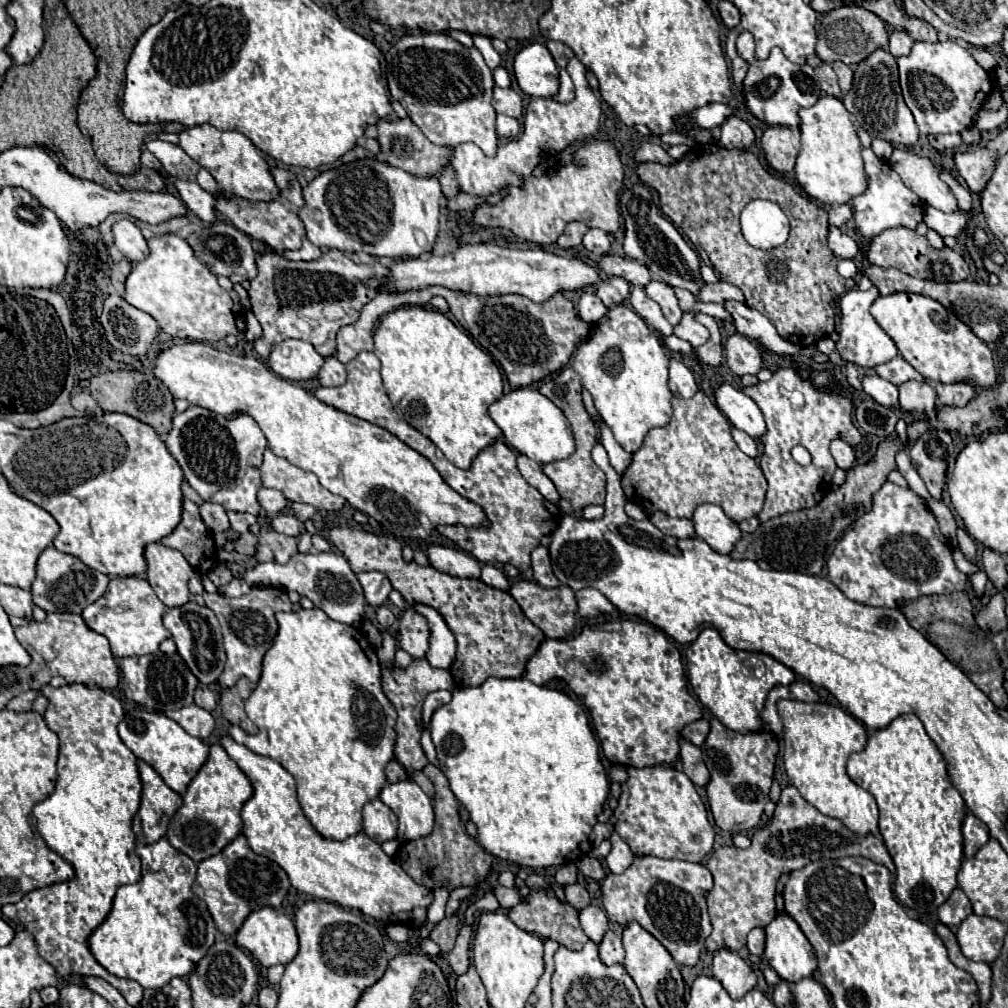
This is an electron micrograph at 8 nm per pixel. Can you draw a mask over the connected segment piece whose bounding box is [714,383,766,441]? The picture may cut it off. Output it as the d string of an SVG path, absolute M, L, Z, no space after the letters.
M720 383L720 387L714 391L714 397L718 409L728 417L728 421L736 429L760 441L760 437L766 433L766 423L762 411L750 397L746 397L742 391L734 389L728 383Z

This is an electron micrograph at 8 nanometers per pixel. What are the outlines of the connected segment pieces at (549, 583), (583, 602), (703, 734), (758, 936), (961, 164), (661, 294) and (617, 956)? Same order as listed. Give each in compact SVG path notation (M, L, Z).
M536 547L536 549L532 551L532 571L534 571L534 579L538 581L538 585L548 587L548 589L560 585L560 581L552 575L548 551L546 551L544 547Z
M580 589L576 591L576 601L578 601L578 613L582 617L596 617L600 613L612 613L614 605L596 589Z
M698 719L696 723L690 723L688 727L684 727L680 733L682 737L686 737L690 743L694 745L702 745L708 737L708 731L710 731L710 721L708 719Z
M754 927L748 933L748 950L752 955L762 955L764 953L764 945L766 945L766 933L762 927Z
M976 149L972 151L962 151L956 153L954 157L954 167L958 175L966 181L968 189L972 193L980 193L988 179L994 173L994 157L992 155L980 155Z
M650 281L644 289L646 289L646 295L660 305L664 317L666 317L672 325L680 323L682 311L680 311L680 307L678 307L678 299L676 299L672 287L668 287L666 283L660 283L660 281Z
M606 931L606 935L604 935L604 939L600 943L600 959L604 965L624 963L622 939L614 931Z

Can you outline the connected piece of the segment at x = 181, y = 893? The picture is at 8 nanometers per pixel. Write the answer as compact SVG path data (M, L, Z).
M166 839L152 845L138 845L138 857L142 859L142 879L134 885L122 885L112 903L108 917L88 937L88 949L94 959L116 977L126 977L140 983L144 989L158 989L172 977L186 977L194 971L196 963L206 955L216 939L216 925L202 899L194 897L192 883L196 879L196 863L188 855L176 851Z

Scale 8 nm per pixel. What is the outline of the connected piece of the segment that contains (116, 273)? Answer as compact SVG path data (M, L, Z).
M122 259L120 263L116 263L114 267L112 267L112 285L114 285L114 289L120 293L120 295L124 295L124 281L126 281L126 277L130 275L130 271L132 271L132 263L128 261L128 259Z

